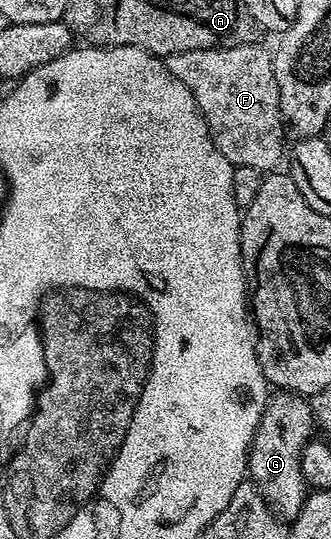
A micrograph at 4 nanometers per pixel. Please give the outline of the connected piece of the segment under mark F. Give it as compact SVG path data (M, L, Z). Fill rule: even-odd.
M251 42L243 43L240 47L215 47L214 49L194 49L186 53L174 53L167 56L166 66L168 72L178 77L178 81L182 81L186 89L190 89L220 152L235 166L253 167L268 173L275 168L272 166L279 161L280 154L283 151L285 154L286 131L280 117L280 94L278 81L274 81L272 55L256 46L255 42Z

